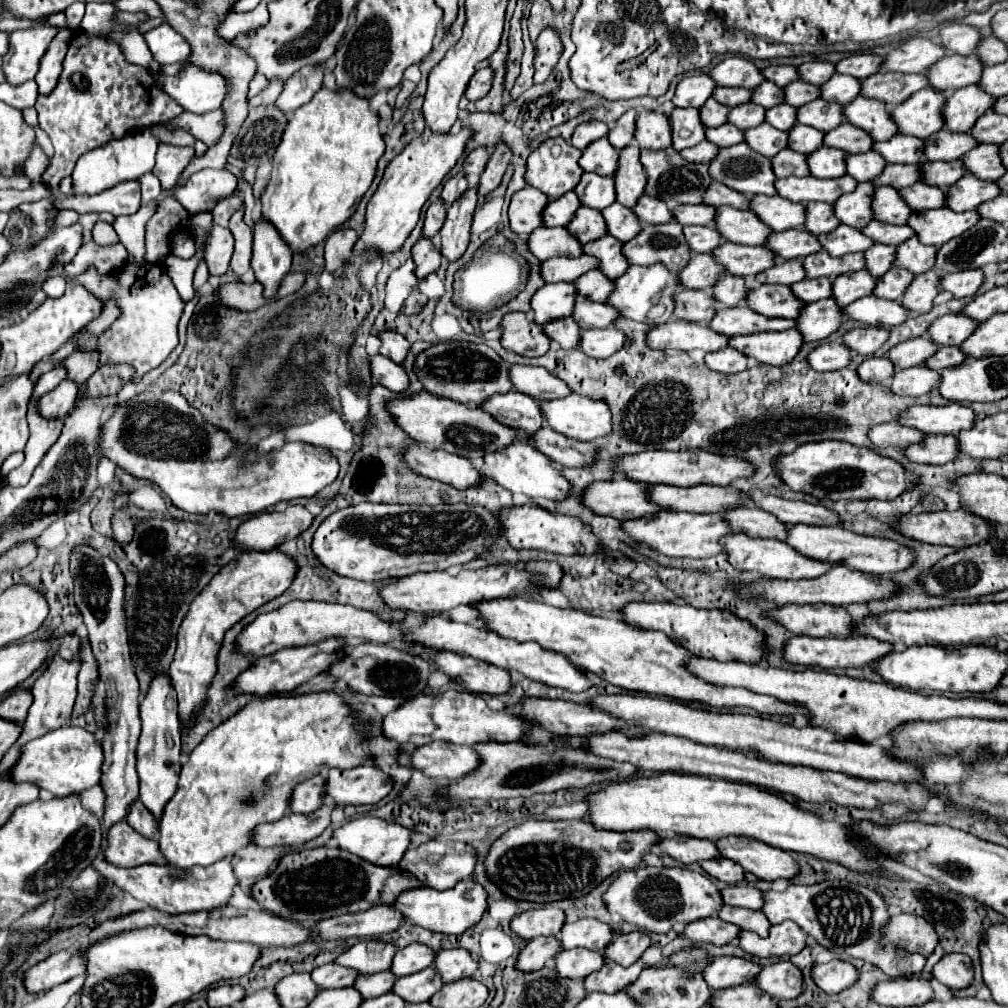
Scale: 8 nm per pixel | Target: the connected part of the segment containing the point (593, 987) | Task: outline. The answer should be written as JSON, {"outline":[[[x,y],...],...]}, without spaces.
{"outline":[[[608,960],[608,964],[604,964],[604,968],[600,968],[600,972],[592,972],[592,976],[588,976],[584,980],[584,988],[586,988],[586,992],[616,994],[620,990],[630,988],[636,982],[636,978],[640,976],[640,972],[648,966],[650,964],[646,964],[644,960],[638,960],[632,966],[624,968],[612,960]]]}

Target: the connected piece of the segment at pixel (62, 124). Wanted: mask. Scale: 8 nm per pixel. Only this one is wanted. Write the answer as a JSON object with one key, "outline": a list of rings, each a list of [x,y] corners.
{"outline":[[[78,30],[68,46],[64,58],[64,70],[58,86],[52,94],[38,98],[38,122],[50,136],[54,156],[42,174],[42,182],[50,188],[58,188],[64,176],[72,174],[72,168],[84,152],[106,144],[112,138],[124,136],[130,128],[154,126],[156,122],[168,122],[184,112],[176,100],[160,90],[150,80],[150,90],[142,86],[136,74],[150,74],[146,68],[132,64],[120,52],[120,46],[104,36],[88,36]]]}

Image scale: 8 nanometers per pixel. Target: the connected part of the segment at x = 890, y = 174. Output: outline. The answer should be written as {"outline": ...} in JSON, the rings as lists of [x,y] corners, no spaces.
{"outline":[[[888,164],[882,172],[882,176],[878,176],[874,180],[876,186],[894,186],[894,188],[906,188],[912,186],[916,182],[920,182],[924,176],[924,172],[920,170],[920,164]]]}

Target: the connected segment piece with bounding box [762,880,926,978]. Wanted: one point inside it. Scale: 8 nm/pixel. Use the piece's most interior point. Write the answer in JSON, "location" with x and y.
{"location":[836,913]}

